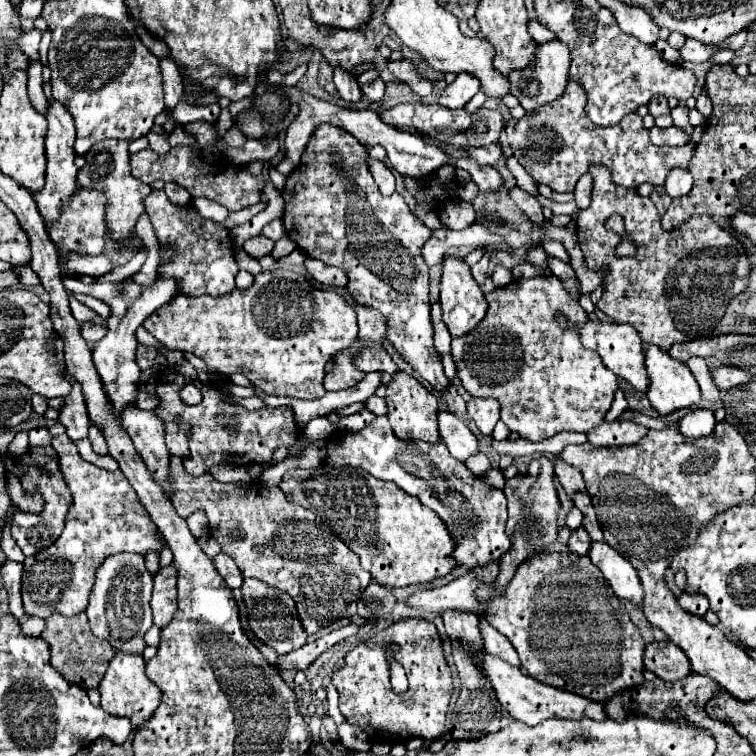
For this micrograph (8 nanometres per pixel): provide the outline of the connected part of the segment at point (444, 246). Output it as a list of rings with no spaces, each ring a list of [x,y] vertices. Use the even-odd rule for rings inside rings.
[[[474,223],[459,231],[450,231],[450,229],[434,231],[432,237],[426,241],[422,253],[426,257],[426,263],[432,267],[434,263],[440,263],[444,255],[464,258],[473,250],[483,249],[502,241],[503,237],[492,233],[488,227]]]

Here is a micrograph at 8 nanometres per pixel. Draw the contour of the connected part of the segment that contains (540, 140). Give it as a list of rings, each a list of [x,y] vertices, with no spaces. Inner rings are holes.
[[[570,79],[564,95],[552,101],[540,111],[528,113],[524,119],[512,119],[506,123],[506,133],[512,135],[514,155],[520,165],[532,175],[536,183],[544,183],[554,191],[574,191],[576,181],[588,171],[590,163],[602,163],[610,167],[616,185],[636,189],[640,183],[664,185],[664,179],[672,167],[688,167],[694,145],[684,147],[656,147],[650,143],[648,129],[642,125],[642,117],[636,113],[626,115],[616,127],[596,127],[586,111],[584,87]]]

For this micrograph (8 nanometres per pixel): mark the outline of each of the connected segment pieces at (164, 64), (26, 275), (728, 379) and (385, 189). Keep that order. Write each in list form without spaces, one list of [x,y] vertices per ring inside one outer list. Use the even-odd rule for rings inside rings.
[[[162,59],[160,61],[160,69],[162,69],[162,75],[164,75],[164,101],[166,101],[166,107],[172,109],[178,99],[184,95],[184,87],[182,87],[182,77],[178,73],[178,67],[174,61],[170,59]]]
[[[17,266],[15,271],[18,273],[19,282],[26,286],[36,286],[40,284],[40,279],[32,271],[30,266]]]
[[[734,365],[714,367],[714,369],[710,369],[710,375],[712,375],[716,387],[724,389],[724,391],[732,389],[732,387],[738,387],[738,385],[744,385],[744,383],[748,383],[748,379],[752,379],[748,371],[742,371]]]
[[[368,157],[368,163],[370,163],[370,171],[372,171],[372,177],[376,181],[376,185],[380,187],[380,193],[382,195],[392,195],[394,193],[394,175],[390,171],[390,167],[386,167],[384,161],[374,161]]]

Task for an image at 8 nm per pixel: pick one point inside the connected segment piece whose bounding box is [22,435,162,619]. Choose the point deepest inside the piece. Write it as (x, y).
(105, 517)

